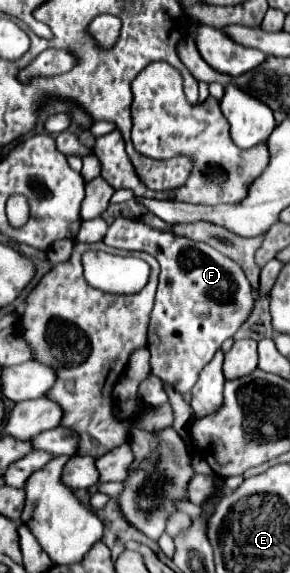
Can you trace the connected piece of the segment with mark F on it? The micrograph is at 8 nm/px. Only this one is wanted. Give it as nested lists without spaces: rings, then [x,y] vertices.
[[[117,218],[103,242],[121,250],[149,252],[161,264],[159,296],[155,298],[147,334],[151,372],[171,384],[179,394],[191,392],[201,368],[243,326],[253,310],[253,290],[241,266],[209,244],[193,242],[173,232],[159,232],[129,218]]]

